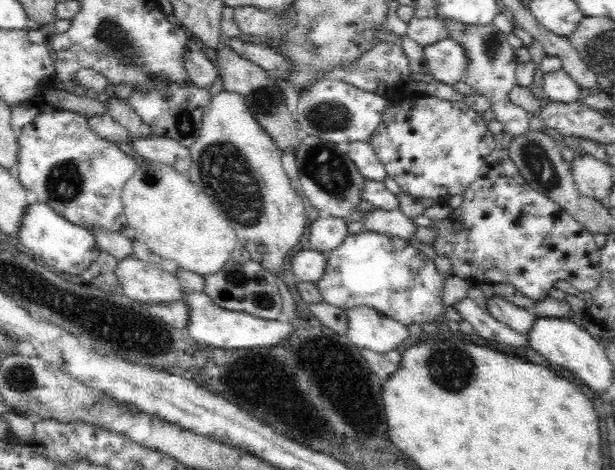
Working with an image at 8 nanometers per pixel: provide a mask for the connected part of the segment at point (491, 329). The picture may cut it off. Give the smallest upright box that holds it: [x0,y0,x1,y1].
[453,297,531,349]

